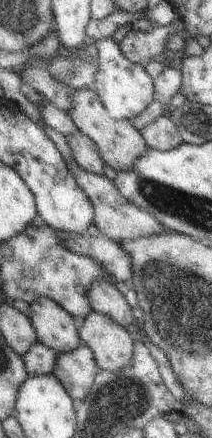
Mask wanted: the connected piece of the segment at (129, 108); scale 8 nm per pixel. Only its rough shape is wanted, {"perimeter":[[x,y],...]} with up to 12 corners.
{"perimeter":[[113,39],[91,43],[93,87],[110,117],[136,119],[155,100],[145,66]]}

